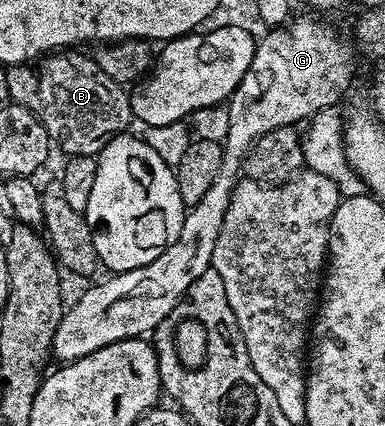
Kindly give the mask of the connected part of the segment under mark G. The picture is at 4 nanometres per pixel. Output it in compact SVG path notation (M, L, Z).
M299 19L286 25L271 29L256 42L252 64L249 65L247 91L251 91L251 107L247 107L247 115L243 115L243 91L235 91L231 98L235 101L235 111L225 111L225 129L231 135L225 139L225 157L221 161L221 169L217 177L213 177L213 185L209 185L209 193L201 197L197 205L193 205L183 216L181 233L173 245L163 248L161 257L154 259L149 265L138 267L132 271L120 271L112 274L111 279L91 287L75 304L68 306L59 319L57 329L53 333L50 354L63 363L72 363L86 355L92 355L110 343L122 339L138 339L146 336L146 331L154 332L161 325L169 312L178 305L178 301L191 285L211 267L213 245L217 245L217 233L221 233L221 221L231 200L231 191L240 178L241 171L235 167L235 155L239 151L250 151L252 143L257 142L265 133L278 127L295 127L302 119L310 120L327 108L334 108L339 98L347 91L351 78L355 75L355 63L351 60L351 51L347 43L331 27L318 23L315 19Z

